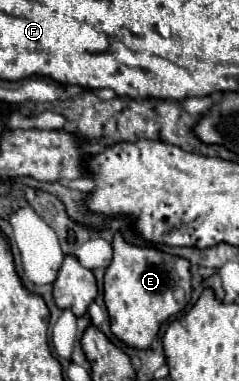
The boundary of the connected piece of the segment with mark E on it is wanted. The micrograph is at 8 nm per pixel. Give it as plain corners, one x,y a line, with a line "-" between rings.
121,234
113,238
113,260
105,270
103,298
111,318
111,332
129,348
147,350
161,324
181,312
191,300
189,262
161,250
127,244

